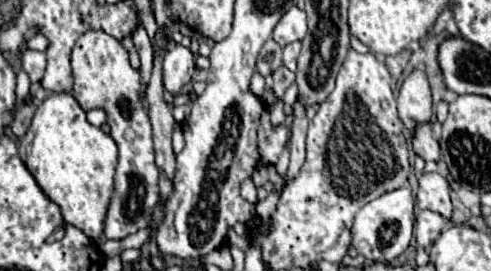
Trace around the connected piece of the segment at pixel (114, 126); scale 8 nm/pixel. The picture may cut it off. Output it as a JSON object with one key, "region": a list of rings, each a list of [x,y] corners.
{"region":[[[87,31],[81,35],[71,53],[73,67],[73,97],[79,105],[89,109],[105,109],[107,123],[111,127],[111,137],[119,147],[119,163],[115,173],[115,193],[109,203],[109,211],[105,217],[107,239],[123,239],[139,229],[143,229],[151,221],[153,207],[159,201],[157,187],[157,165],[155,165],[155,149],[151,139],[151,123],[145,111],[145,103],[139,99],[139,71],[129,65],[127,51],[123,45],[107,35],[105,31]]]}

